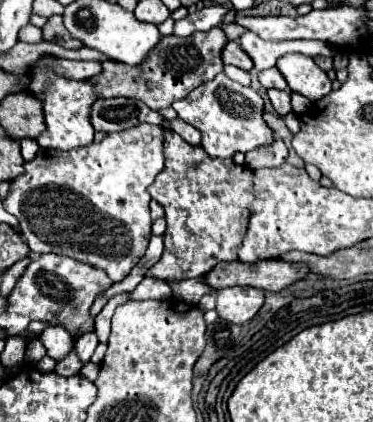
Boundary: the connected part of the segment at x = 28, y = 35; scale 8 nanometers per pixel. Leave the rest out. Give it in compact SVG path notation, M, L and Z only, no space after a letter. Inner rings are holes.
M27 25L19 31L19 41L25 41L25 43L41 43L43 37L41 37L41 29L33 27L33 25Z

